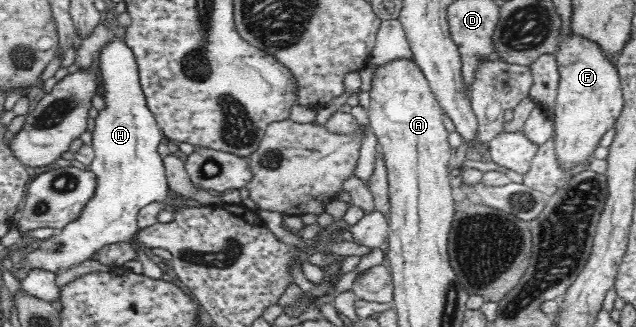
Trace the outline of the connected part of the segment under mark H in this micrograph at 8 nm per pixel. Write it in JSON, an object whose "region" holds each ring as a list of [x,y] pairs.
{"region":[[[115,35],[112,41],[102,46],[96,66],[101,89],[99,94],[105,102],[105,108],[98,110],[98,116],[94,118],[94,159],[87,166],[97,177],[95,194],[81,210],[79,220],[73,220],[60,231],[54,229],[51,237],[44,239],[38,249],[26,255],[21,273],[25,274],[31,269],[45,269],[57,276],[91,259],[103,246],[125,241],[135,247],[137,259],[142,262],[143,275],[161,279],[164,272],[147,257],[144,246],[135,241],[135,234],[138,232],[140,210],[151,202],[167,200],[168,180],[163,158],[158,152],[163,133],[155,115],[147,106],[145,93],[139,83],[137,59],[121,37]]]}

